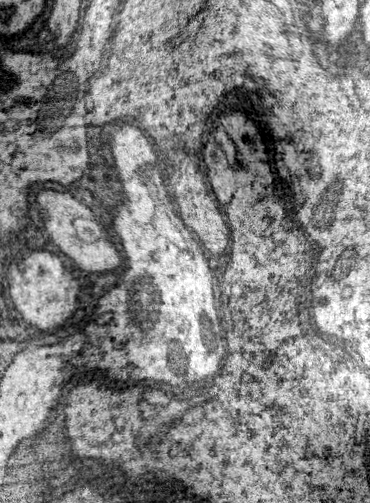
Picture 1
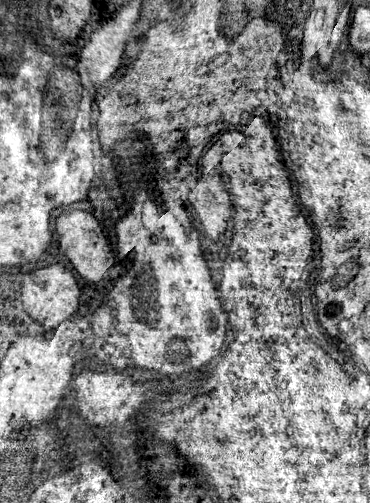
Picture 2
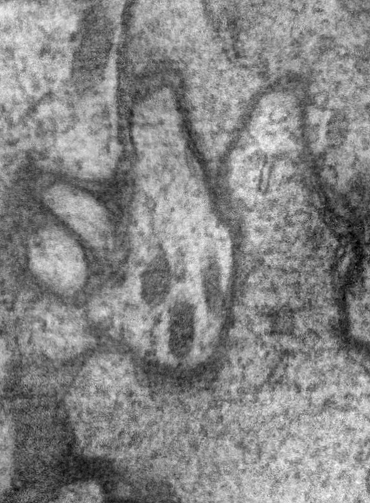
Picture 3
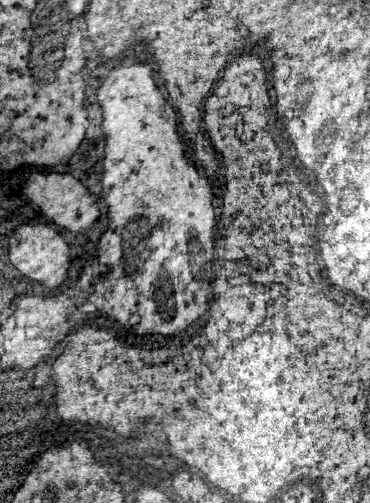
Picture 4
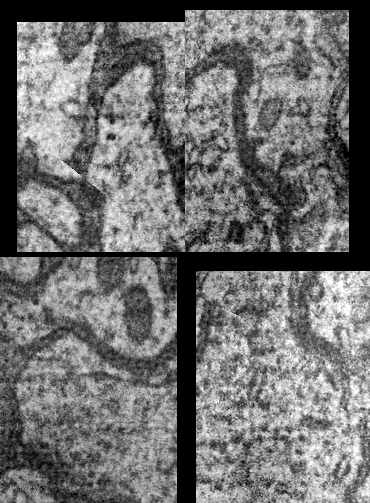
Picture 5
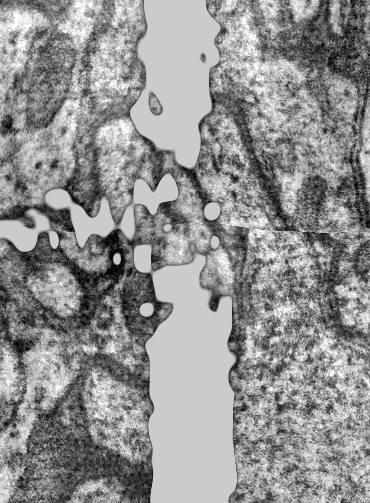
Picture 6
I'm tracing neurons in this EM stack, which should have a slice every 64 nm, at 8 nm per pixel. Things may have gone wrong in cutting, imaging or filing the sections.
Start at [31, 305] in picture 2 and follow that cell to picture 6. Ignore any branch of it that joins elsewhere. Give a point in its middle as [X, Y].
[54, 286]

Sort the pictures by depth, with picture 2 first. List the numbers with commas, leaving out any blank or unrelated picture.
2, 1, 6, 4, 3, 5

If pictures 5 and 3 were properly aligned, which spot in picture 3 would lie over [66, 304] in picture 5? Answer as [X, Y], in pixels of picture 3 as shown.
[109, 311]

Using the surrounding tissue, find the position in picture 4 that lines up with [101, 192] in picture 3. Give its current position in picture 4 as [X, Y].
[65, 164]

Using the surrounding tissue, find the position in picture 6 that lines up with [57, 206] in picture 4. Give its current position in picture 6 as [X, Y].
[67, 240]

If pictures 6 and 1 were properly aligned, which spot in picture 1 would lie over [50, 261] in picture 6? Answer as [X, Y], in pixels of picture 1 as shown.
[29, 237]

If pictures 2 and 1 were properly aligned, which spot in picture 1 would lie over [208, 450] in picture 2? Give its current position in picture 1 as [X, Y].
[215, 467]

